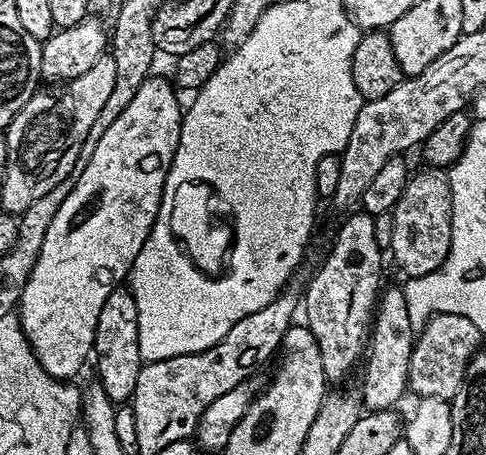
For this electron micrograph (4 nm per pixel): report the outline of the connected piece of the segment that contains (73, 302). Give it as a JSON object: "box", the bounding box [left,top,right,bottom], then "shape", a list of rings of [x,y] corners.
{"box":[17,76,181,380],"shape":[[[148,76],[143,81],[125,112],[121,112],[105,131],[105,136],[97,140],[97,149],[89,164],[85,164],[80,180],[49,224],[41,245],[41,256],[37,256],[37,264],[33,264],[33,272],[19,299],[17,313],[31,349],[39,357],[39,363],[60,380],[74,379],[74,374],[86,364],[87,357],[92,357],[101,307],[109,300],[109,292],[124,285],[133,260],[137,260],[137,252],[141,252],[141,244],[145,244],[157,220],[163,185],[181,136],[181,105],[175,99],[176,87],[168,79],[167,83],[165,79],[155,77]]]}

